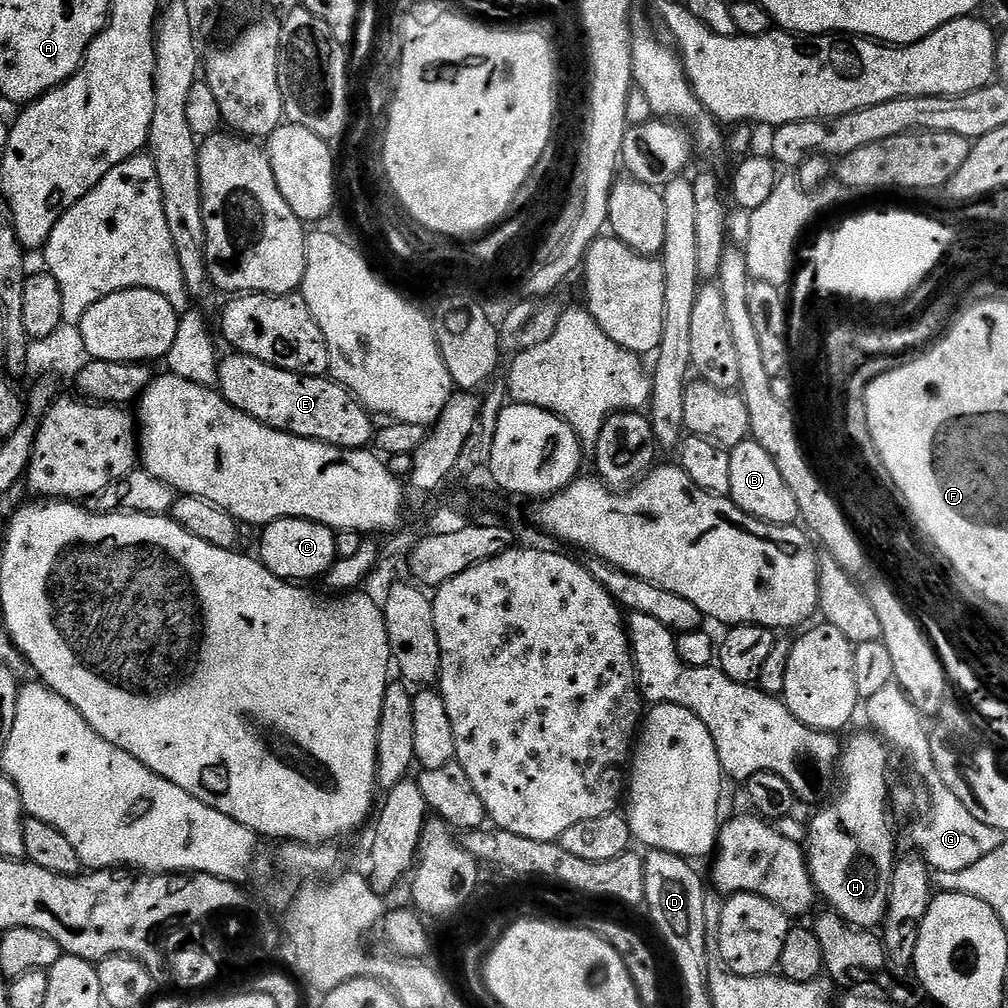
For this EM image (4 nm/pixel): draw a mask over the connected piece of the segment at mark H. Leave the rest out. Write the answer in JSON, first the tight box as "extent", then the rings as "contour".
{"extent":[806,735,898,929],"contour":[[[879,735],[856,736],[849,744],[843,745],[838,761],[838,780],[840,776],[840,793],[829,802],[825,808],[820,808],[816,812],[816,817],[810,820],[810,831],[806,841],[806,855],[808,858],[808,873],[812,879],[813,886],[816,887],[819,899],[824,900],[829,909],[840,916],[844,921],[854,928],[875,929],[883,925],[884,915],[888,909],[888,891],[890,890],[890,878],[892,871],[896,868],[898,851],[896,852],[896,836],[892,833],[892,820],[888,817],[888,808],[890,809],[890,787],[888,788],[888,752],[885,741]]]}

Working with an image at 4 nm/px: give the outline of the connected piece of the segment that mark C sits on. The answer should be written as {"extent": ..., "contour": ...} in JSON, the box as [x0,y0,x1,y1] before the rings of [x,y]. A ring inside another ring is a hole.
{"extent":[258,519,338,582],"contour":[[[278,519],[275,522],[263,527],[262,538],[260,540],[260,553],[258,558],[262,564],[276,577],[289,582],[308,582],[310,578],[318,579],[326,575],[338,559],[336,532],[326,527],[324,524],[315,523],[308,519]]]}

